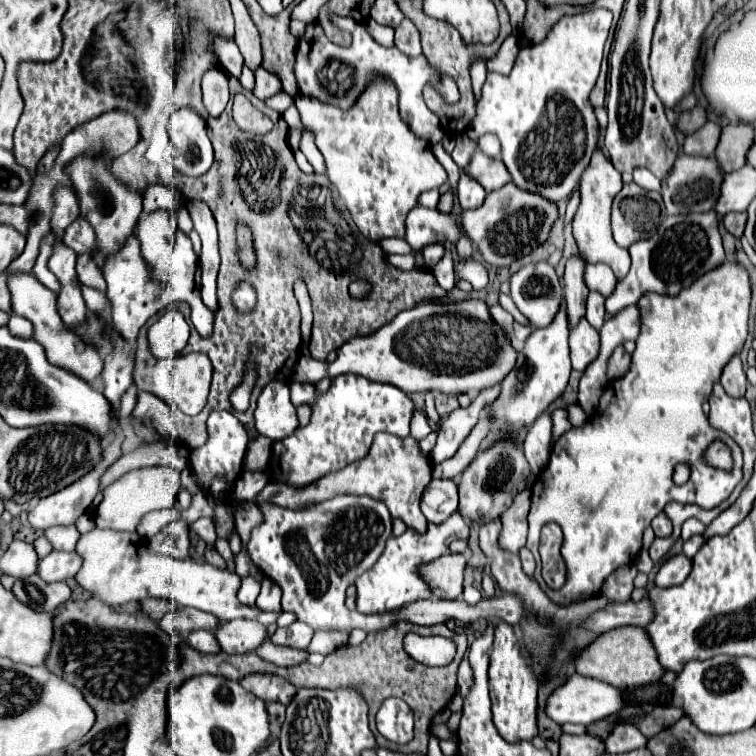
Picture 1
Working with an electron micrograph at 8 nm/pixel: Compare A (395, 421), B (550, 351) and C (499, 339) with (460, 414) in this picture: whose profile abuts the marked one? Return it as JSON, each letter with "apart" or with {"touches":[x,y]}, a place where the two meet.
{"A":"apart","B":{"touches":[497,397]},"C":{"touches":[486,388]}}

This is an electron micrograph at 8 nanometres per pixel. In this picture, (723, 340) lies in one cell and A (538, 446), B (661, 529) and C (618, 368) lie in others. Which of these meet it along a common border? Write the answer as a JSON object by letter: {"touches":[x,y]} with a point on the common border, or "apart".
{"A":{"touches":[548,460]},"B":{"touches":[654,516]},"C":{"touches":[626,372]}}

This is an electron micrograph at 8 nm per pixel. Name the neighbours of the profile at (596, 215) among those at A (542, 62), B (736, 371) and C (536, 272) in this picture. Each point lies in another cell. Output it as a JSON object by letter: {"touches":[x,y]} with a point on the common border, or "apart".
{"A":{"touches":[586,166]},"B":"apart","C":"apart"}

